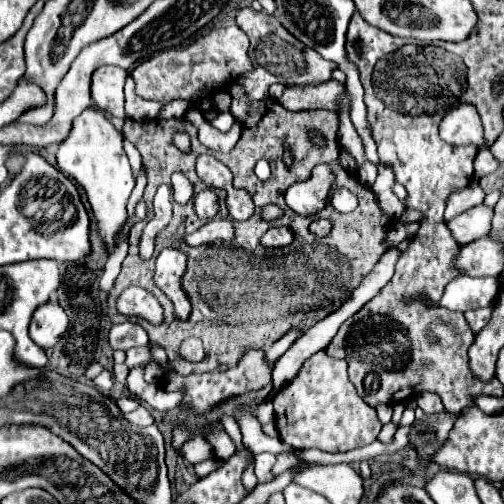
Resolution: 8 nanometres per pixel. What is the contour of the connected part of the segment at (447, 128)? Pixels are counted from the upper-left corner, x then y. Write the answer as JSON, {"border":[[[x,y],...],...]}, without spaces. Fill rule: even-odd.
{"border":[[[467,103],[456,105],[445,114],[439,134],[447,144],[473,144],[479,150],[487,148],[477,108]]]}

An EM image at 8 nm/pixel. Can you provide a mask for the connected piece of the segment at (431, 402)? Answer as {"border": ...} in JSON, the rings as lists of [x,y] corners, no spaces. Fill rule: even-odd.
{"border":[[[425,392],[424,396],[419,394],[417,396],[417,405],[426,414],[439,413],[444,409],[441,399],[438,395]],[[428,394],[428,395],[427,395]],[[427,398],[427,399],[426,399]]]}

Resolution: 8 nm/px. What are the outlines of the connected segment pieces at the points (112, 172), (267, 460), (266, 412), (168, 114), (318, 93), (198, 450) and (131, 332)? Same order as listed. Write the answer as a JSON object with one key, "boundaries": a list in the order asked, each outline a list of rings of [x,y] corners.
{"boundaries":[[[[89,106],[73,122],[71,134],[59,144],[57,154],[55,154],[59,170],[63,174],[67,174],[67,178],[71,178],[79,186],[83,186],[85,196],[91,204],[91,212],[97,222],[97,234],[103,240],[103,246],[107,252],[113,252],[115,238],[129,218],[127,200],[135,186],[135,182],[131,178],[131,166],[123,152],[121,140],[123,140],[123,134],[117,132],[115,126],[101,112],[95,110],[95,106]]],[[[264,452],[255,456],[255,476],[257,476],[259,484],[267,484],[267,482],[275,480],[275,476],[271,474],[275,461],[276,456],[271,453]]],[[[271,402],[261,404],[259,408],[255,408],[255,412],[253,412],[253,414],[257,414],[257,420],[261,420],[261,424],[265,426],[267,422],[271,422],[271,420],[273,420],[273,404],[271,404]]],[[[171,100],[163,104],[163,108],[157,114],[157,120],[171,120],[171,118],[183,118],[183,114],[191,108],[189,100]]],[[[327,80],[317,86],[285,86],[283,96],[277,102],[291,112],[309,110],[309,108],[337,110],[335,98],[341,92],[343,92],[343,86],[337,80]]],[[[195,436],[195,440],[189,440],[181,449],[182,456],[193,465],[211,457],[213,450],[203,436]]],[[[123,322],[123,324],[115,324],[109,330],[109,346],[113,350],[129,350],[133,346],[147,346],[149,338],[147,332],[143,330],[143,326],[135,324],[135,322]]]]}

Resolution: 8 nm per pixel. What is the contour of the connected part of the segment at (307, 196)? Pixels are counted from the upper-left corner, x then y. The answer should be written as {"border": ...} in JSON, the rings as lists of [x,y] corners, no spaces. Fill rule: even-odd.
{"border":[[[317,166],[305,182],[295,182],[285,194],[285,202],[301,216],[315,216],[327,206],[333,174],[329,166]]]}

